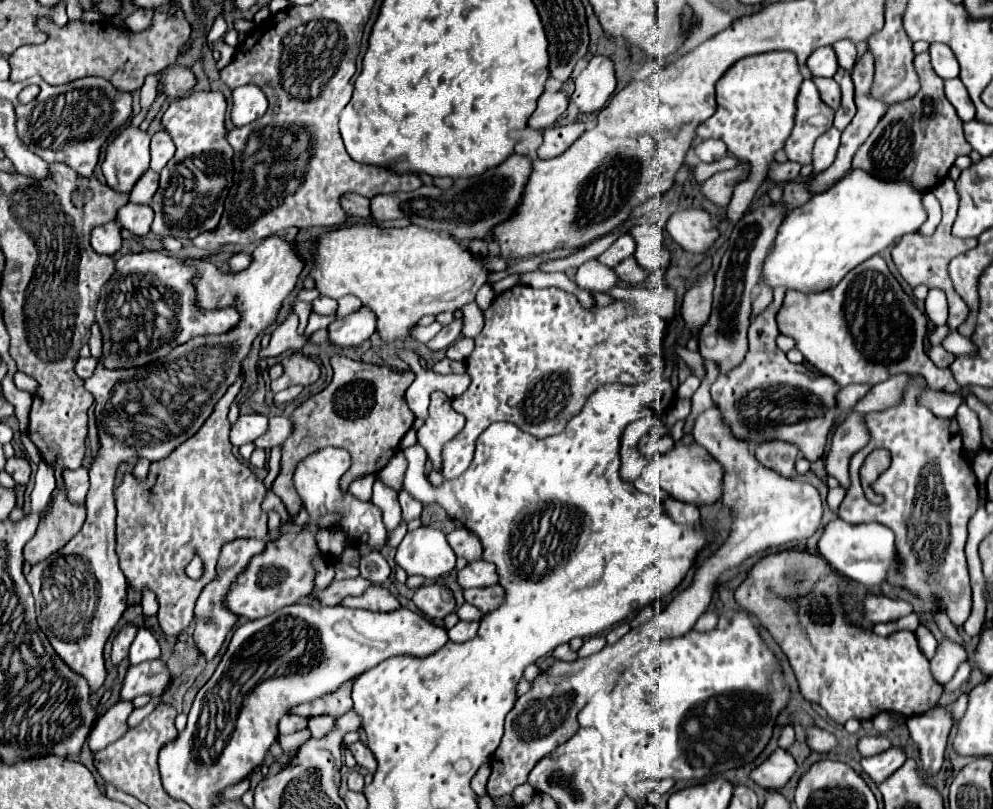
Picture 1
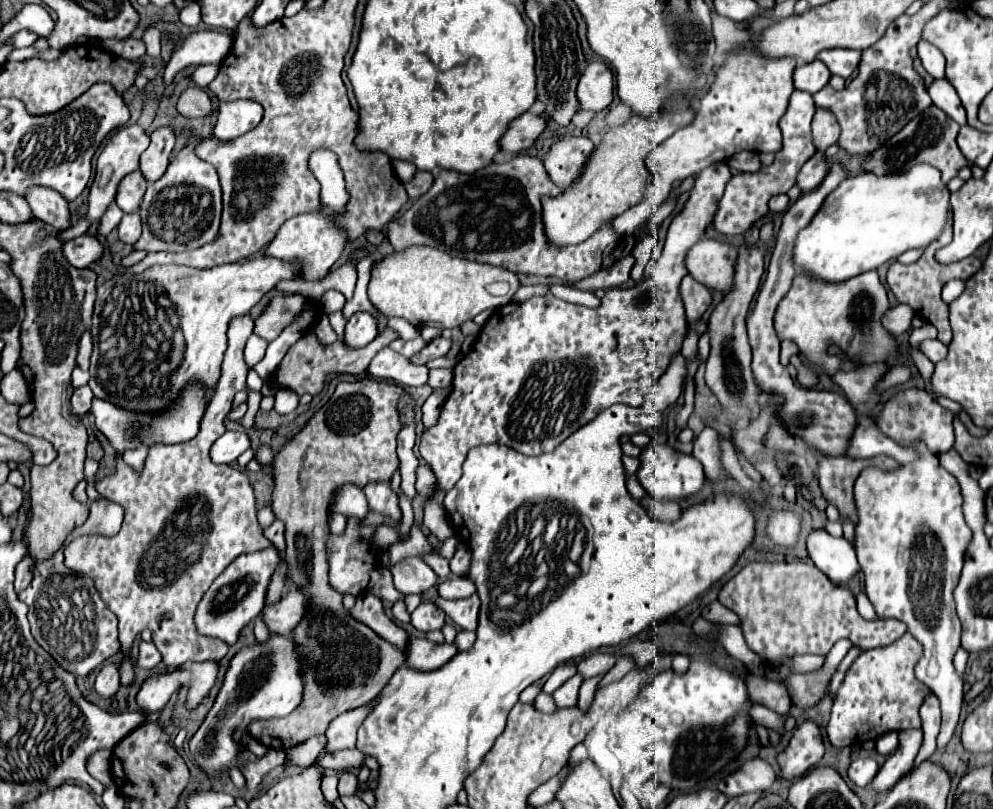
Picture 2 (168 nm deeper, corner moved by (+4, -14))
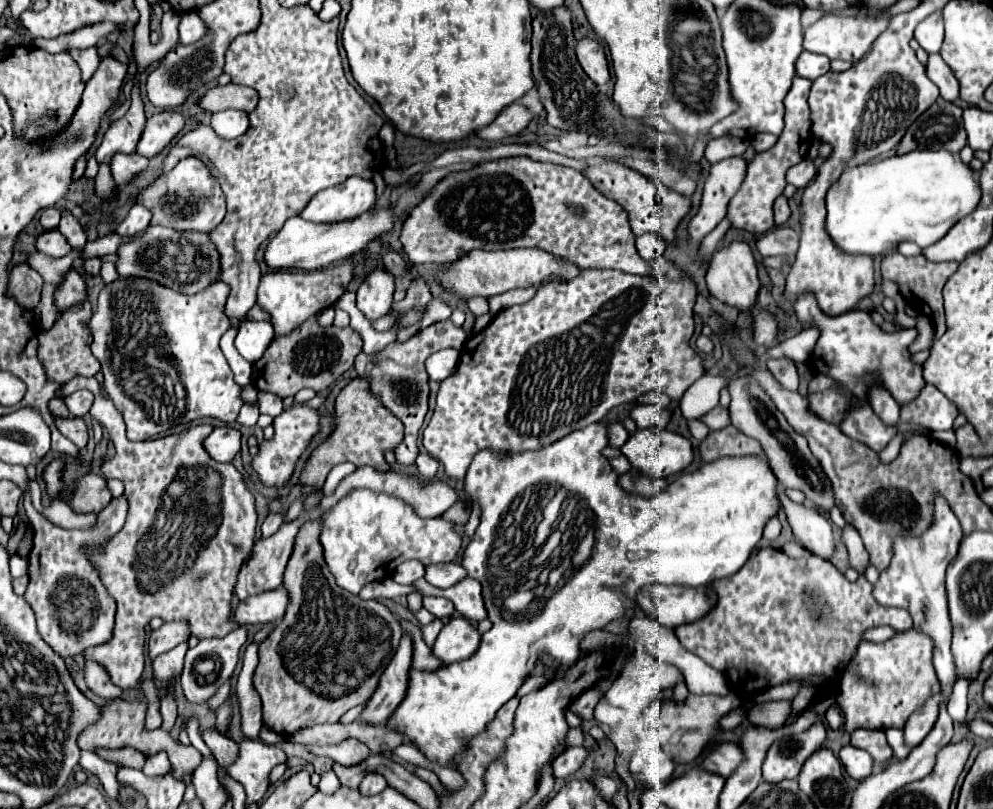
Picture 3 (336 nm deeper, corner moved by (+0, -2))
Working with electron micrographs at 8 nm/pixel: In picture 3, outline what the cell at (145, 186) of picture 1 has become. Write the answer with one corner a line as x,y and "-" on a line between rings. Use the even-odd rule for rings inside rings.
114,154
110,168
116,184
124,184
130,178
134,178
138,172
142,172
148,166
148,158
142,158
140,154

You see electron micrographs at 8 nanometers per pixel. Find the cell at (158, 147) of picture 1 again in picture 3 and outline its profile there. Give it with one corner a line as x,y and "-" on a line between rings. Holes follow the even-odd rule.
160,112
160,114
154,114
146,122
146,128
142,132
142,138
138,142
136,152
146,156
146,158
156,156
182,130
182,126
184,126
184,118
178,112

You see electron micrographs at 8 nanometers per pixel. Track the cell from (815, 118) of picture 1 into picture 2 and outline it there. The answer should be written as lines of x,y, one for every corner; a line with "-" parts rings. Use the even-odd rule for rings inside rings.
794,90
792,98
790,98
790,106
786,110
786,114
780,120
780,128
784,134
784,146
780,152
776,152
776,160
772,166
762,168
758,174
750,174
750,172
740,172
736,176
730,178
730,182
726,184
726,192
722,196
722,200
718,202
718,210
714,214
712,226
722,232
722,234
744,234
758,218
762,218
768,212
768,200
774,194
780,192
788,192
794,184
796,184
796,176
800,172
800,168
804,166
804,162
816,154
816,146
812,142
812,116
814,116
814,100
812,94
802,92
802,90

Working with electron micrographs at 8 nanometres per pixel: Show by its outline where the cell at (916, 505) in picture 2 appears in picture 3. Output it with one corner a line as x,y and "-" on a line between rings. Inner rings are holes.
936,498
936,512
934,512
934,526
924,536
898,536
894,540
894,558
890,566
880,572
880,582
874,586
874,598
882,606
896,606
904,608
914,618
914,630
926,634
934,642
934,668
938,680
944,688
950,688
954,682
954,662
950,652
952,640
952,624
948,616
948,600
946,600
946,568
950,558
956,556
958,546
962,540
962,528
950,506
944,498

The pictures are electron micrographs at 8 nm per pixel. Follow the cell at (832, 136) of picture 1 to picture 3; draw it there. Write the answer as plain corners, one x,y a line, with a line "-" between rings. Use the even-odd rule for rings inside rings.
806,158
786,172
786,182
796,188
806,188
814,176
816,176
816,166
812,160

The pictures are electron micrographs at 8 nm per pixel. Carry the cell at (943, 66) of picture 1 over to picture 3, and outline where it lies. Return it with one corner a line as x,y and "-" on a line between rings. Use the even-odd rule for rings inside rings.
936,10
934,14
926,16
924,22
920,22
914,30
914,38
926,52
940,52
944,40
944,24
940,12
942,10

